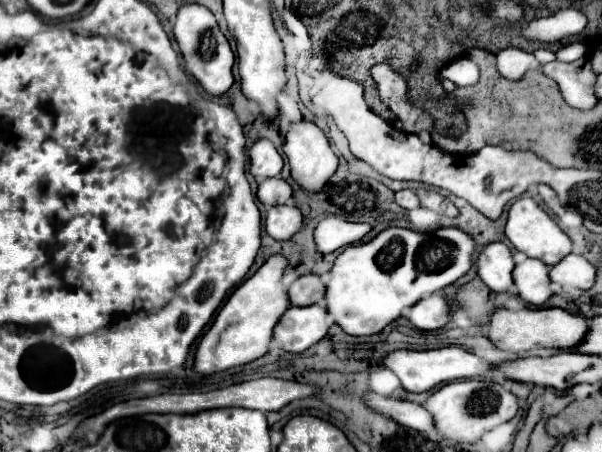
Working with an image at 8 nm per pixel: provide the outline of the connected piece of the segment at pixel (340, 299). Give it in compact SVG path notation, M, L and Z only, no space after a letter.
M400 227L386 229L368 243L346 247L336 257L324 293L324 307L348 335L380 333L418 299L460 279L472 267L474 255L472 237L460 229L448 227L428 235Z

